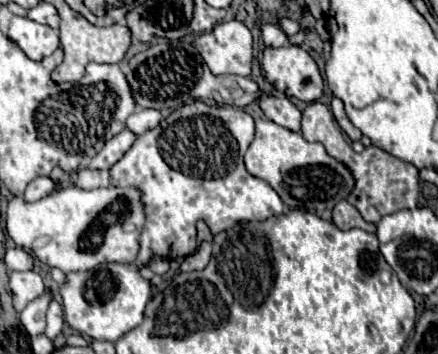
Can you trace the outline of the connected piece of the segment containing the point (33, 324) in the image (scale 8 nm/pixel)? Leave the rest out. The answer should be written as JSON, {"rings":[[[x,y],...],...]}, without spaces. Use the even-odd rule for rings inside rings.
{"rings":[[[50,295],[38,297],[28,303],[28,307],[20,313],[20,323],[30,337],[42,335],[46,331],[46,309],[50,303]]]}

